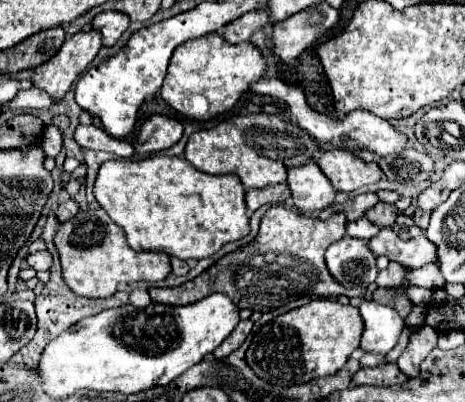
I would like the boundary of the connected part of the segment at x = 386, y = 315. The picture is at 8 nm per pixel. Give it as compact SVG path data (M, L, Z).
M364 301L360 307L360 315L364 319L364 333L360 347L368 353L386 355L398 343L400 331L404 329L402 317L386 305L376 301Z

